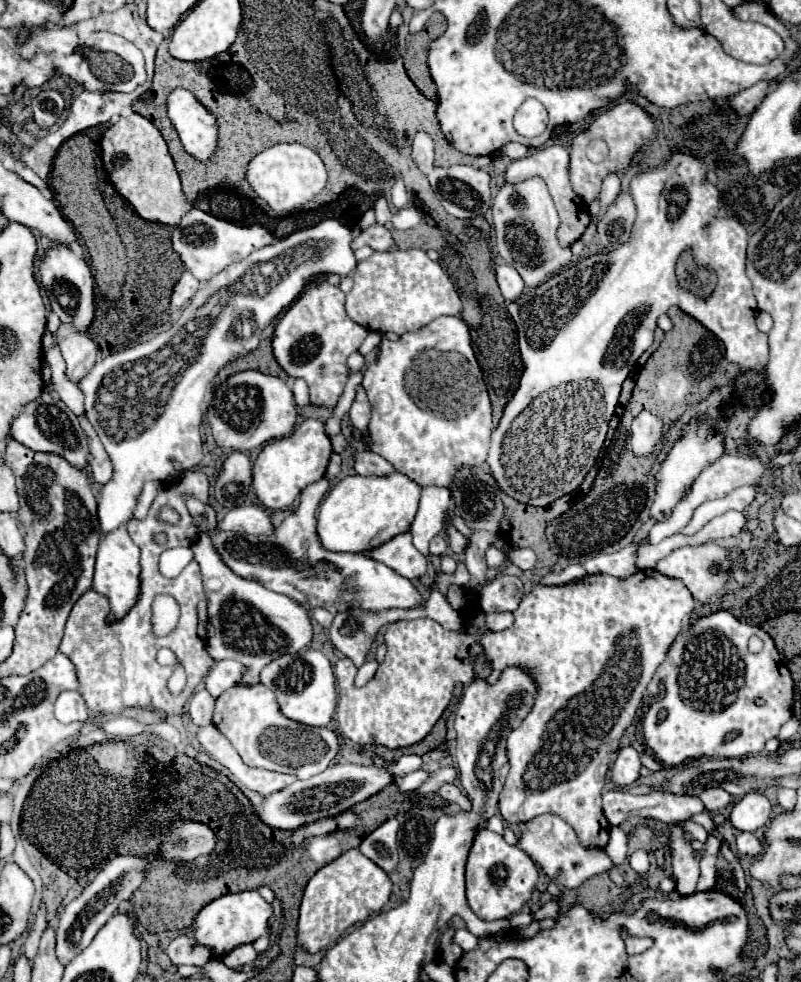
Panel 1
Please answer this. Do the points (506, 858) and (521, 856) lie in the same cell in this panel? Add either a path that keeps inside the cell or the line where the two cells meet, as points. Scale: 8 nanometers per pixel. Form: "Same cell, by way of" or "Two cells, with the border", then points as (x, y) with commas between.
Same cell, by way of (514, 857)

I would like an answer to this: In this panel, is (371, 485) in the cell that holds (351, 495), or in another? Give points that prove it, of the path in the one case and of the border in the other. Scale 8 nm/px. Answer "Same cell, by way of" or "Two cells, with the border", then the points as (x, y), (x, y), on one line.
Same cell, by way of (361, 486)

